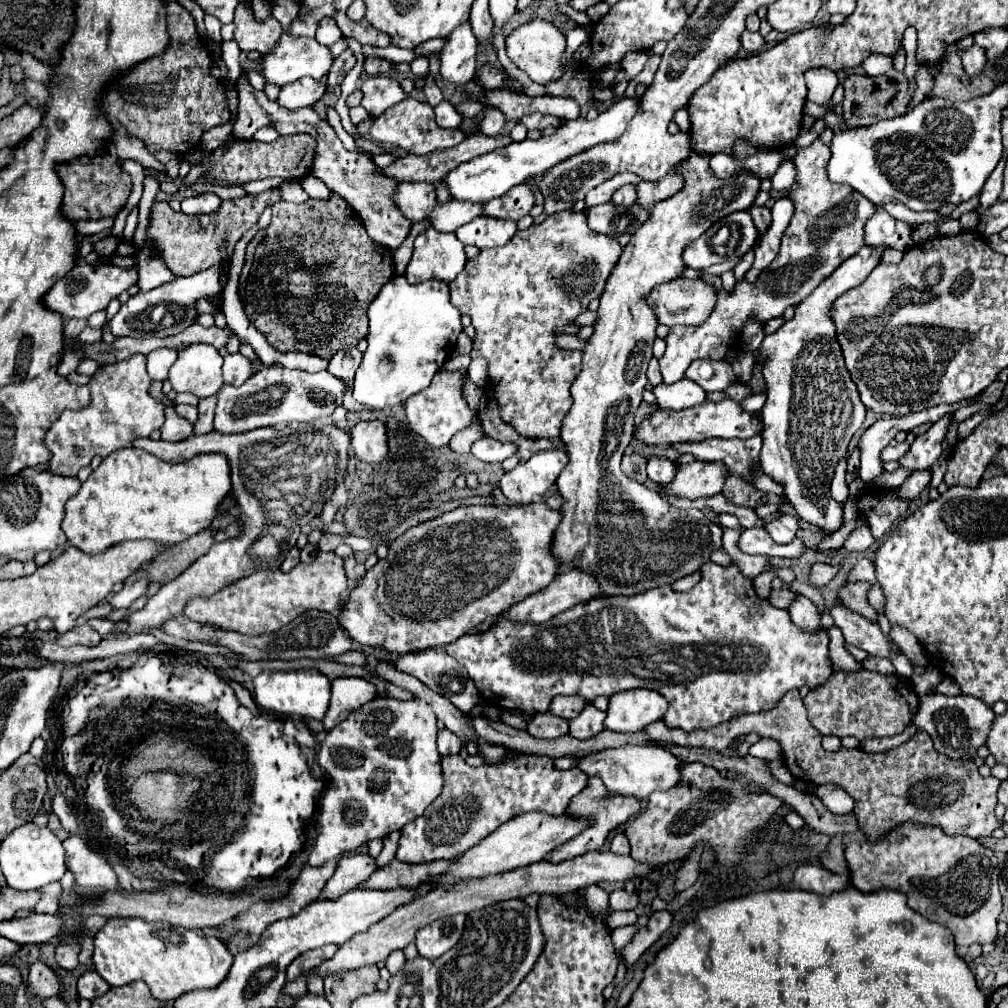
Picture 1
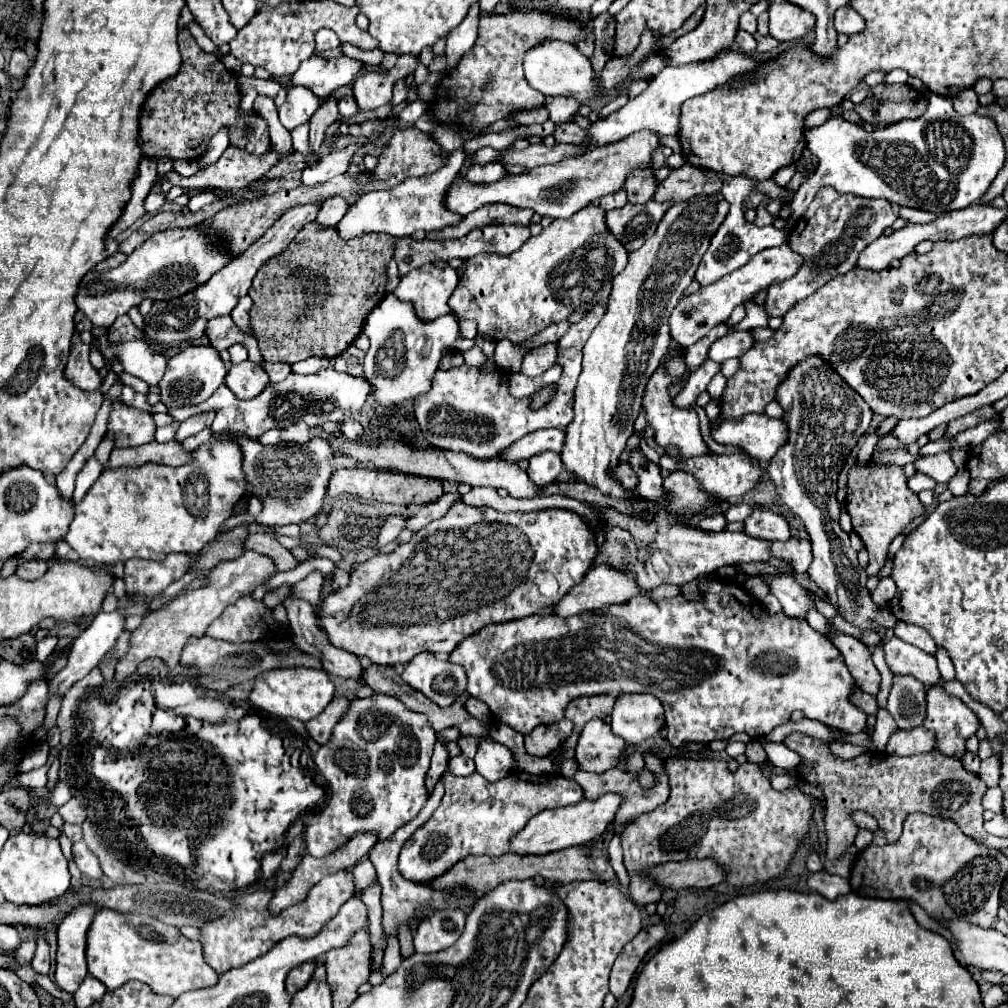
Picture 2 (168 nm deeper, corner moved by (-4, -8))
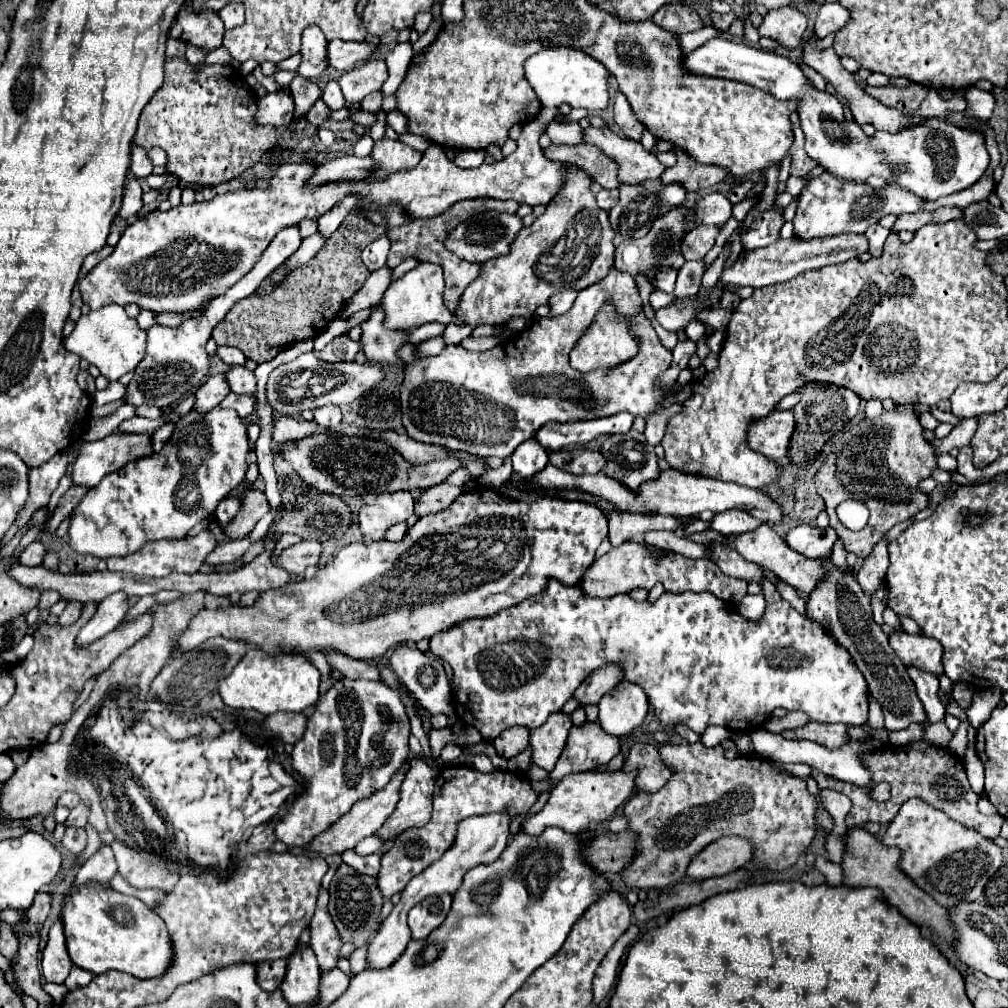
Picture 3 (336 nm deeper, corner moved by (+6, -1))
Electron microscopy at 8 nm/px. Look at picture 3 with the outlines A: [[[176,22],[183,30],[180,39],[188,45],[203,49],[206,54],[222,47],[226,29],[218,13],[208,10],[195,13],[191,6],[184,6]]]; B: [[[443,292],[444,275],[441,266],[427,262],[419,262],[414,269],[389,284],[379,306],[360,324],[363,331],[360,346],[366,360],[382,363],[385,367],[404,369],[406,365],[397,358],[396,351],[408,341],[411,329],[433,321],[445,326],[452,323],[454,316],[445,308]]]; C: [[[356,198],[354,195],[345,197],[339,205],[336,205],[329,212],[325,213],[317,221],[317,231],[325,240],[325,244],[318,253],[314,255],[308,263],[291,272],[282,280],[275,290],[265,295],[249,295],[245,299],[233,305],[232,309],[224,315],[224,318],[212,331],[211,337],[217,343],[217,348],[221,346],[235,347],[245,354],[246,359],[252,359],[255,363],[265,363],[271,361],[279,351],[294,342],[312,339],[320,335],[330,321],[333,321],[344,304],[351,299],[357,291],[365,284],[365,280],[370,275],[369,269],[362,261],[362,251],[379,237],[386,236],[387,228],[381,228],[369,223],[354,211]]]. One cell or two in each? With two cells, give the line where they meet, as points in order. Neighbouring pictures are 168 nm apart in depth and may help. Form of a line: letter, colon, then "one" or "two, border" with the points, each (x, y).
A: one
B: two, border (379, 306), (383, 312), (383, 324), (387, 328), (408, 332)
C: two, border (353, 211), (350, 211), (344, 217), (328, 239)

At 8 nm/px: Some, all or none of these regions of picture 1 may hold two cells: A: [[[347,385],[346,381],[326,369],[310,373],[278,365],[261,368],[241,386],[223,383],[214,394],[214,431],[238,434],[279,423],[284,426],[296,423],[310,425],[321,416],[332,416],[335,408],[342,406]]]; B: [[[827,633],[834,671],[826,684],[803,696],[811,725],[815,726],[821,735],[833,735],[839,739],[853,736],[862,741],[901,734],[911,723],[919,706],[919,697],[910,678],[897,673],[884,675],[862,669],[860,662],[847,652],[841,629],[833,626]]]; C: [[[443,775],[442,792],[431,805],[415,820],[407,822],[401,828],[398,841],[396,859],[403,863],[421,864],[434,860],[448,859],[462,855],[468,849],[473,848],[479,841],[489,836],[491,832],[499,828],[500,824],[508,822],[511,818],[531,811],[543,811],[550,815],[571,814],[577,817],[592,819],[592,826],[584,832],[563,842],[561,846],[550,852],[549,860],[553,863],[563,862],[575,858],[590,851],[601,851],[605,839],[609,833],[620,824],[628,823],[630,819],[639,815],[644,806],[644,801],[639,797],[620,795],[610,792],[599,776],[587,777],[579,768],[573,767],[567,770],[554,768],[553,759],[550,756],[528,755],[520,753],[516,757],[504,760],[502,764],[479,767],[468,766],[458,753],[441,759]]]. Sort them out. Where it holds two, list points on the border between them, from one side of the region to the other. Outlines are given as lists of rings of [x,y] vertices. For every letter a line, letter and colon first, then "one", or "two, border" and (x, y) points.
A: one
B: two, border (862, 669), (848, 671), (834, 671)
C: two, border (588, 777), (584, 786), (567, 804), (566, 812)

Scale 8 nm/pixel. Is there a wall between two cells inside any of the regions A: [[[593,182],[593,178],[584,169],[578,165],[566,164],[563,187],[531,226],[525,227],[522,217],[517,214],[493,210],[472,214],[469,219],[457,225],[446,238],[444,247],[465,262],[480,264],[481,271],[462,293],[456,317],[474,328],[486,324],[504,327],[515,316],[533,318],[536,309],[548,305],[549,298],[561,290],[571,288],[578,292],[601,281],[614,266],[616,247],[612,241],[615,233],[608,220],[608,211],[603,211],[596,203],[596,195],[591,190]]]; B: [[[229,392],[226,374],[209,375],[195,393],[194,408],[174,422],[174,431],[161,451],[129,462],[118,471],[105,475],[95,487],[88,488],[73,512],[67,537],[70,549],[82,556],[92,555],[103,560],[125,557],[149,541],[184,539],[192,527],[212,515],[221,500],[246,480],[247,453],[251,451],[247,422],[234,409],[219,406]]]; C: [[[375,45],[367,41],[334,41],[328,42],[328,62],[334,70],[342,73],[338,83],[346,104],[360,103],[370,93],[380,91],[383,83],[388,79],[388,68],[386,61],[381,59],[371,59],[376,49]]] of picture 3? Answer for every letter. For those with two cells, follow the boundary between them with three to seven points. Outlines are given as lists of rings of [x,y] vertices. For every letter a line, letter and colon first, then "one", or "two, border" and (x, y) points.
A: two, border (524, 226), (510, 244), (507, 253), (495, 256), (480, 264)
B: two, border (218, 406), (203, 411), (194, 408)
C: two, border (370, 58), (356, 65), (342, 73)

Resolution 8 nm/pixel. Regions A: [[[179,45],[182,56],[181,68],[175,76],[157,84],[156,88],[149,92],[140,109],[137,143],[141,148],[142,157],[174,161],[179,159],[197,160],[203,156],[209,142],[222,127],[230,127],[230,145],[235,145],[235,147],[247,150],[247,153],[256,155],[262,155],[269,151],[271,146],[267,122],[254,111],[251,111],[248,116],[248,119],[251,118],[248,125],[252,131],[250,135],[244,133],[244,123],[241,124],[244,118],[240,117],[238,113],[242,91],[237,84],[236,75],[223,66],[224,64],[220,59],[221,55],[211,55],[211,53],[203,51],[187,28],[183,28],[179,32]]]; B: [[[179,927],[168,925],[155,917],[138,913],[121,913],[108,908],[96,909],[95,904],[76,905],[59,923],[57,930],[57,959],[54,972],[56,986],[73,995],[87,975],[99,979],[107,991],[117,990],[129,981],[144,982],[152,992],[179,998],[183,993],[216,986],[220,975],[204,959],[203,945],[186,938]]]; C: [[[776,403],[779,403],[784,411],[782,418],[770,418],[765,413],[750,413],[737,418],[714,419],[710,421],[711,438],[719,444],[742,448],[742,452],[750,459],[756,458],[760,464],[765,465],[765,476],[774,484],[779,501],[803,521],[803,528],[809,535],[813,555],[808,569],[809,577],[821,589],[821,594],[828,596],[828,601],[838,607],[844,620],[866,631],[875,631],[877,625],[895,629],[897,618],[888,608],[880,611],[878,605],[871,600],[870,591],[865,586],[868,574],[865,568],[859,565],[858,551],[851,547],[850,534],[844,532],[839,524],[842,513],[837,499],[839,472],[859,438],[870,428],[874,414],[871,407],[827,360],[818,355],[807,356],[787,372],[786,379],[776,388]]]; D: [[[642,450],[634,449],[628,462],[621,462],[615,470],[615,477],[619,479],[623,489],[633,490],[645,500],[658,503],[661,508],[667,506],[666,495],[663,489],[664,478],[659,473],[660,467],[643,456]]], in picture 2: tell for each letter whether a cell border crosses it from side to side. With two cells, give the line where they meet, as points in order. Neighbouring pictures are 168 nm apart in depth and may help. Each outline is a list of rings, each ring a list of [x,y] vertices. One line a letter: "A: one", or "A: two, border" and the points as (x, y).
A: one
B: two, border (97, 909), (87, 929), (85, 939), (85, 960), (89, 973)
C: two, border (782, 418), (786, 425), (786, 437), (775, 454), (764, 464)
D: two, border (628, 461), (638, 477), (638, 484), (634, 490)

